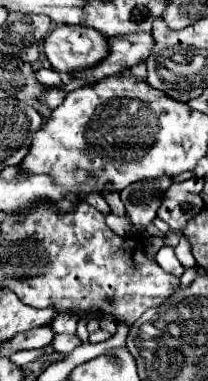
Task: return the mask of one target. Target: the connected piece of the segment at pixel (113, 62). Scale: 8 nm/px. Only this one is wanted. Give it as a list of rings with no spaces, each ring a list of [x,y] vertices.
[[[149,32],[145,34],[129,34],[129,36],[111,36],[109,40],[109,52],[105,60],[99,64],[85,68],[83,72],[73,72],[71,76],[77,80],[83,80],[87,84],[93,84],[105,76],[121,72],[125,66],[135,66],[139,60],[147,60],[149,52],[153,50],[153,36]]]

